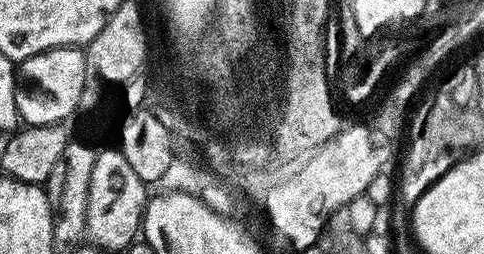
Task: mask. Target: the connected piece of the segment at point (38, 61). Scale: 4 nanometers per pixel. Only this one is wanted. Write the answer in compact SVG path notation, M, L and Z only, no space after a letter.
M79 47L52 48L48 52L39 52L23 61L18 68L18 110L20 119L25 125L30 124L59 124L67 121L67 116L77 115L82 86L86 78L86 62L84 53Z

